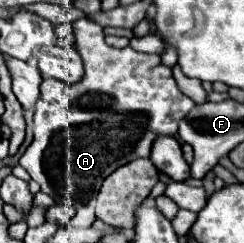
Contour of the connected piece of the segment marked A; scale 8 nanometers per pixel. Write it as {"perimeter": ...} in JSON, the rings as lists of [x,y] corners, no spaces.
{"perimeter":[[[83,17],[74,23],[76,51],[84,61],[84,79],[76,85],[62,83],[58,79],[43,78],[40,86],[40,99],[34,113],[34,141],[20,157],[20,165],[30,173],[30,177],[50,193],[58,203],[70,201],[76,207],[76,217],[68,223],[70,227],[90,227],[94,221],[96,195],[102,181],[118,167],[138,159],[148,157],[150,147],[160,135],[176,135],[180,119],[194,107],[194,101],[186,97],[174,77],[172,69],[160,63],[158,55],[148,55],[134,51],[132,47],[114,49],[106,45],[102,27]]]}

